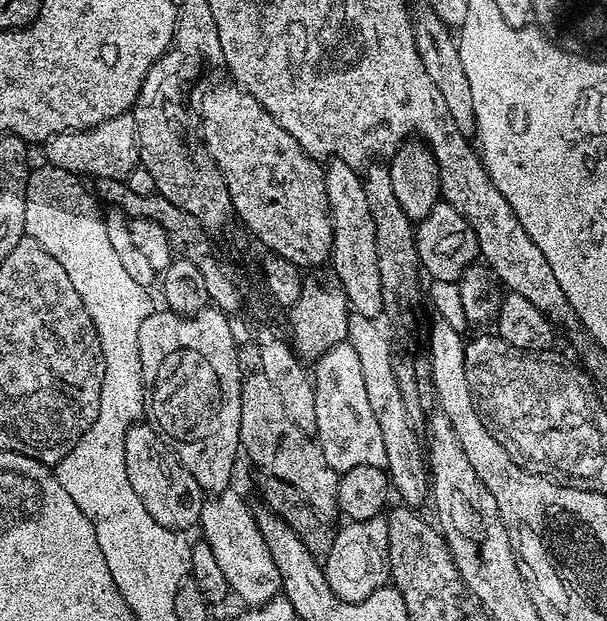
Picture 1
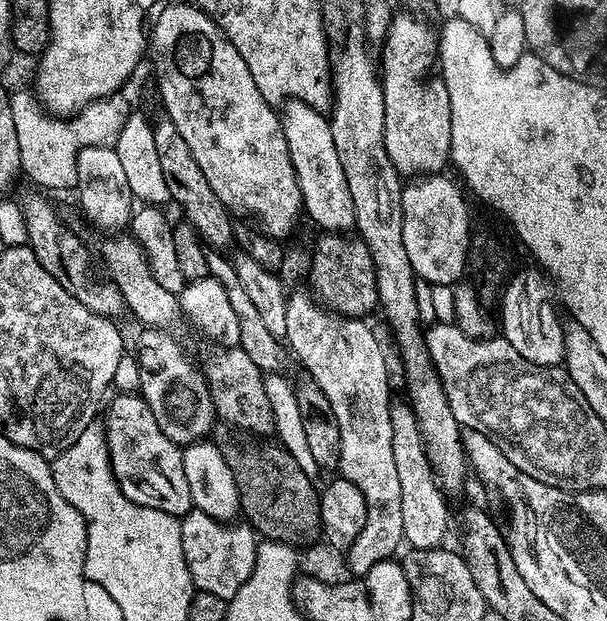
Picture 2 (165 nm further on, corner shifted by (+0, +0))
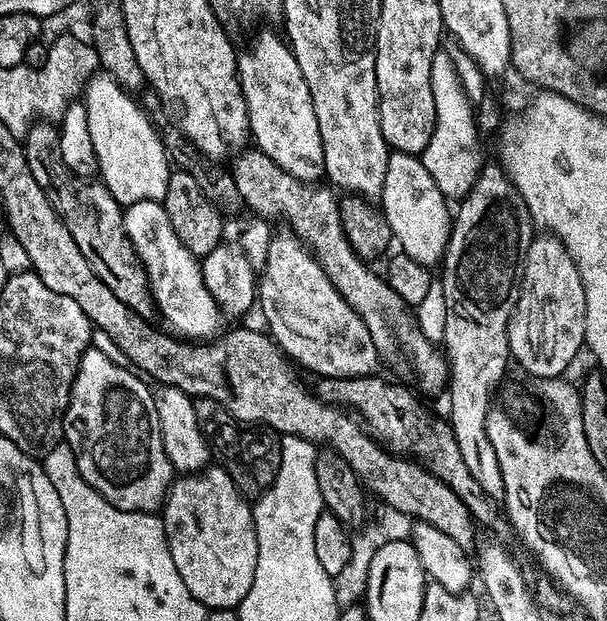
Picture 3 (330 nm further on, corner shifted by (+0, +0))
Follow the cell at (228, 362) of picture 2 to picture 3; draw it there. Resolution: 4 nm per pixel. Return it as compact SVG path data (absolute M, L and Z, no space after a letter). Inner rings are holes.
M36 122L22 137L26 161L34 172L35 181L50 198L54 210L62 218L70 238L78 242L78 250L90 262L94 274L114 290L118 298L130 310L145 318L154 312L152 290L148 287L148 275L140 265L138 254L124 229L124 208L110 194L103 182L87 176L76 176L62 160L60 129L52 122Z

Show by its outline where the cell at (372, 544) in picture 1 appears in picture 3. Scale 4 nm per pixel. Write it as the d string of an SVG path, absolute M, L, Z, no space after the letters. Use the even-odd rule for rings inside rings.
M291 230L277 231L269 242L269 256L258 276L258 308L264 311L267 331L284 355L301 369L309 368L316 374L347 374L366 376L377 371L378 353L366 322L347 304L326 276L326 270L317 262L312 251Z

